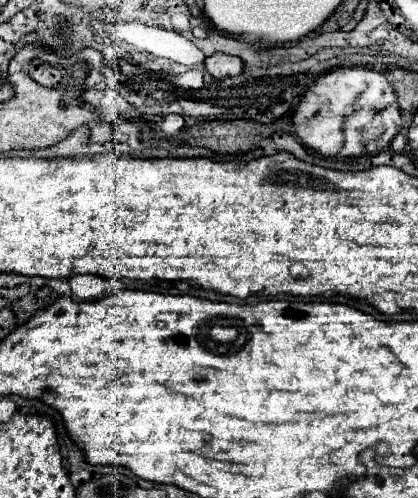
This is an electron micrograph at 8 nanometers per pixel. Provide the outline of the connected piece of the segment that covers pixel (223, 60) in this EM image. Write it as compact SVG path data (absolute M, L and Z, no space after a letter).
M222 52L208 56L204 64L206 64L206 70L218 80L238 76L244 70L244 62L238 56L230 56L230 54L222 54Z

